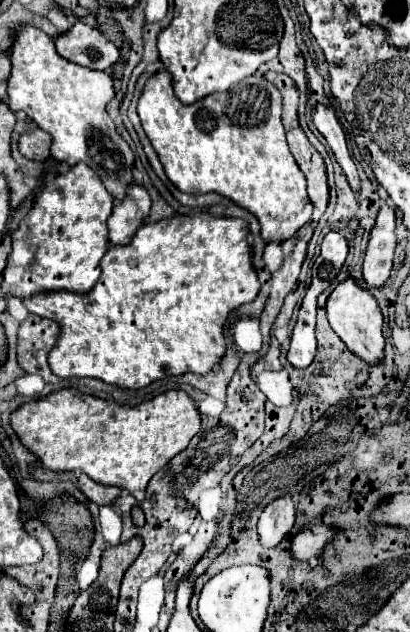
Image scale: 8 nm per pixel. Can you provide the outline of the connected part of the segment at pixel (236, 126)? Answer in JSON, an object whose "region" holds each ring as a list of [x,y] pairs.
{"region":[[[159,70],[147,80],[139,98],[137,112],[155,152],[159,154],[167,178],[181,192],[217,192],[231,198],[235,204],[255,214],[261,224],[261,238],[267,242],[289,240],[311,218],[313,204],[307,196],[307,182],[285,140],[285,128],[281,122],[281,92],[265,78],[249,76],[231,90],[225,90],[221,94],[209,94],[187,106],[181,104],[175,96],[171,74],[167,70]]]}

